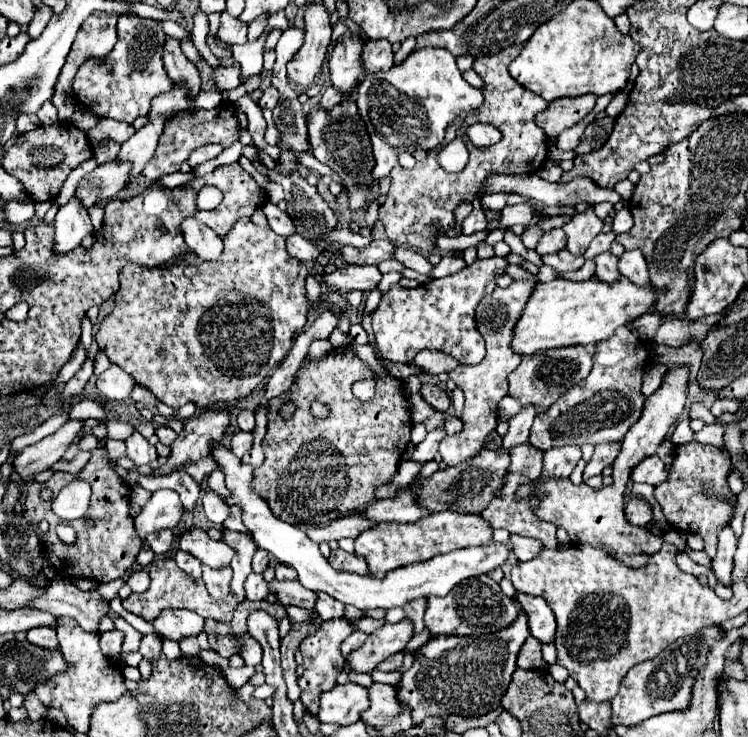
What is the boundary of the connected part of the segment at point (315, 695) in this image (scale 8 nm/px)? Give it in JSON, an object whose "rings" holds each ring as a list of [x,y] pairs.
{"rings":[[[336,618],[336,620],[328,620],[328,622],[320,622],[318,630],[314,634],[310,634],[308,638],[302,640],[300,644],[300,652],[304,656],[304,674],[302,678],[298,678],[298,686],[302,690],[302,702],[306,706],[306,710],[316,716],[318,714],[318,704],[320,704],[320,694],[330,690],[336,684],[338,674],[346,668],[346,660],[340,654],[340,644],[352,634],[352,624],[346,618]]]}

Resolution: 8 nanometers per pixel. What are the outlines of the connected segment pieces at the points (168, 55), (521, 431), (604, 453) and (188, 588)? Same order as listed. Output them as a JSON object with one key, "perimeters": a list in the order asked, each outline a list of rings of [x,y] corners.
{"perimeters":[[[[168,36],[168,40],[164,42],[162,60],[164,60],[164,68],[166,68],[168,76],[174,82],[184,80],[188,84],[188,88],[190,88],[192,94],[196,94],[200,90],[200,74],[198,74],[196,66],[182,54],[180,40]]],[[[528,404],[516,416],[510,418],[510,428],[508,428],[508,432],[504,436],[504,442],[502,442],[502,446],[506,450],[528,442],[528,432],[530,432],[530,426],[532,426],[532,420],[536,418],[536,414],[538,414],[538,408]]],[[[600,444],[600,446],[596,446],[592,460],[586,464],[584,480],[588,480],[590,476],[596,476],[596,474],[602,474],[602,470],[606,466],[610,466],[616,460],[618,454],[620,454],[620,444]]],[[[156,558],[150,564],[148,572],[150,572],[150,580],[152,580],[150,588],[142,594],[132,592],[124,600],[124,608],[130,610],[132,614],[142,616],[144,620],[154,620],[166,608],[186,608],[186,610],[192,610],[192,612],[200,614],[202,618],[214,618],[214,620],[220,620],[220,622],[230,622],[232,620],[232,614],[238,606],[238,600],[236,600],[236,596],[232,596],[232,592],[224,600],[212,600],[212,596],[204,588],[204,580],[202,578],[192,580],[186,572],[182,572],[178,568],[178,564],[172,558]]]]}

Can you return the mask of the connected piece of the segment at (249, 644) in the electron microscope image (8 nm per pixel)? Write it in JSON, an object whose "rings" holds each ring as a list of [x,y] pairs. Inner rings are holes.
{"rings":[[[244,634],[238,640],[242,644],[240,656],[244,658],[244,662],[250,664],[250,666],[258,666],[262,662],[262,648],[260,648],[260,644],[250,634]]]}

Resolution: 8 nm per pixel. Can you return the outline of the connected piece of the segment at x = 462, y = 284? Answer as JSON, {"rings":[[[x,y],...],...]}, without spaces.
{"rings":[[[494,256],[488,260],[476,260],[474,264],[466,266],[456,274],[450,274],[440,280],[430,280],[416,288],[404,288],[400,284],[390,286],[390,290],[380,300],[378,310],[372,314],[372,328],[380,354],[386,360],[398,362],[398,360],[414,360],[414,356],[424,348],[436,348],[446,354],[452,354],[454,358],[460,360],[460,364],[480,364],[486,352],[484,352],[484,338],[476,330],[476,322],[474,322],[476,304],[496,288],[496,276],[504,274],[506,266],[508,262],[504,258]]]}

